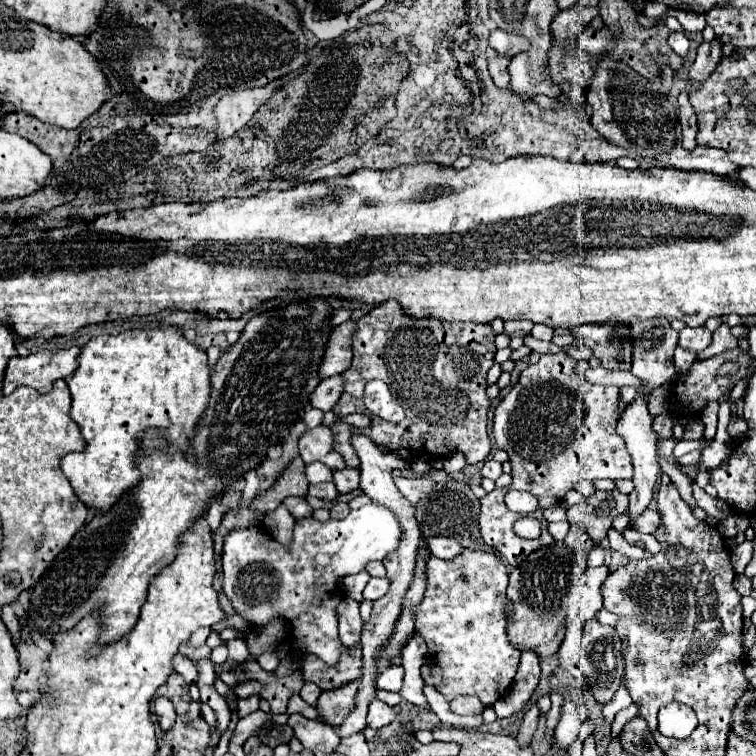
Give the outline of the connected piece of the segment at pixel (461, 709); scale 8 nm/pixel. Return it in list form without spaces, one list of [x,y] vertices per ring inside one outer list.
[[[461,696],[461,698],[453,698],[449,700],[449,710],[453,714],[475,714],[481,712],[485,706],[481,702],[477,702],[477,698],[473,696]]]

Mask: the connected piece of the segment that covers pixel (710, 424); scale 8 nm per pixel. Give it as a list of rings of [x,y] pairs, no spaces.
[[[717,401],[710,402],[702,411],[701,420],[705,425],[704,436],[713,438],[716,434],[718,424],[719,403]]]

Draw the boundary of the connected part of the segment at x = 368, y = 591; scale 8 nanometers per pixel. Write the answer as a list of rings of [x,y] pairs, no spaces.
[[[371,578],[369,584],[363,590],[363,598],[379,600],[387,594],[387,590],[389,590],[389,580],[387,578]]]

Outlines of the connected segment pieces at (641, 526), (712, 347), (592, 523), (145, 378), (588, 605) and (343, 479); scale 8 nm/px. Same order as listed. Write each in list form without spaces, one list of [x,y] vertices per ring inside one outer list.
[[[647,508],[645,514],[641,514],[641,518],[635,518],[635,522],[633,522],[635,526],[633,528],[637,528],[639,532],[645,532],[645,534],[653,534],[655,528],[659,526],[659,522],[661,522],[661,518],[659,518],[657,510]]]
[[[723,322],[715,332],[713,332],[713,340],[709,344],[709,348],[705,348],[703,352],[697,354],[697,360],[705,360],[705,358],[711,358],[715,354],[721,354],[725,350],[731,350],[737,346],[737,338],[733,338],[733,334],[729,332],[729,326],[727,322]]]
[[[611,490],[611,492],[595,492],[593,496],[589,496],[587,500],[575,504],[573,508],[569,508],[569,522],[579,522],[585,526],[587,534],[591,536],[591,540],[601,542],[611,524],[613,518],[617,518],[619,514],[627,512],[629,508],[629,496],[619,492],[619,490]]]
[[[161,324],[149,330],[125,330],[117,336],[97,336],[91,338],[79,354],[79,366],[73,376],[67,378],[71,390],[71,418],[79,424],[81,434],[87,442],[83,452],[67,454],[61,460],[61,470],[71,482],[75,494],[81,502],[95,510],[109,510],[119,496],[135,486],[141,478],[139,470],[133,466],[133,452],[137,442],[143,438],[143,430],[151,426],[167,428],[169,440],[183,450],[189,442],[189,430],[203,414],[209,402],[209,364],[207,354],[183,336],[179,326]]]
[[[601,566],[601,568],[587,568],[577,580],[577,598],[569,600],[567,634],[559,648],[559,656],[561,656],[559,662],[563,666],[567,666],[573,656],[579,656],[581,652],[579,640],[583,636],[583,626],[603,608],[601,586],[607,576],[609,576],[609,568]]]
[[[343,468],[333,472],[333,482],[339,490],[339,494],[347,494],[359,488],[359,470],[357,468]]]

